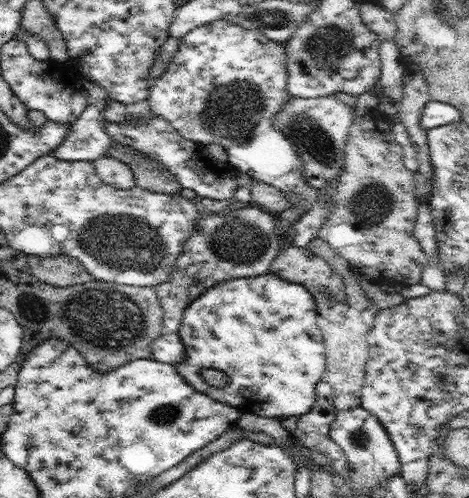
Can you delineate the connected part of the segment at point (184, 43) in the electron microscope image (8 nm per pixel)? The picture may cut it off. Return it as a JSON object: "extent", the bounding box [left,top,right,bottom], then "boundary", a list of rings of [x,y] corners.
{"extent":[147,18,321,209],"boundary":[[[220,18],[196,27],[180,39],[164,74],[151,80],[147,101],[153,114],[165,118],[182,137],[206,146],[221,144],[227,152],[228,163],[236,171],[280,189],[292,207],[304,209],[308,202],[315,203],[321,191],[305,181],[304,163],[296,146],[275,125],[275,116],[292,97],[287,91],[287,77],[287,54],[283,43],[266,38],[259,30]]]}

